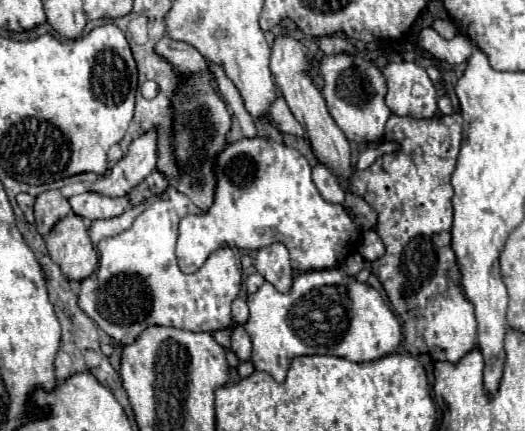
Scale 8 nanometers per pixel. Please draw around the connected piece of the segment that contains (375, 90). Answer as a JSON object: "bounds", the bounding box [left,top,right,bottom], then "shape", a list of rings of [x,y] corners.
{"bounds":[319,53,391,145],"shape":[[[351,53],[325,55],[319,61],[319,73],[325,81],[323,97],[327,101],[327,109],[339,129],[345,133],[349,141],[359,145],[365,143],[381,143],[385,137],[385,123],[391,115],[391,109],[385,103],[387,83],[383,71],[369,59]]]}

